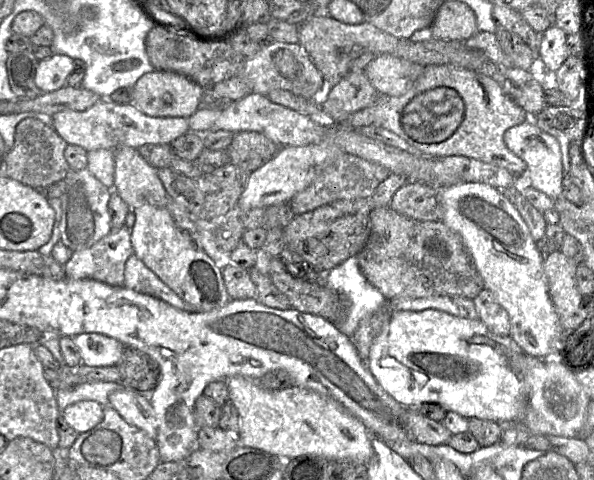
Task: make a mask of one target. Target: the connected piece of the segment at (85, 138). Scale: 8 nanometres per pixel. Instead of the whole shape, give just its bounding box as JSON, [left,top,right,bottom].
[52,99,189,151]

